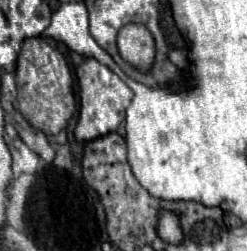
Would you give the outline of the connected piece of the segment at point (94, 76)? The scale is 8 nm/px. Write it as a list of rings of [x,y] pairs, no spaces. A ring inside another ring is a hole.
[[[94,58],[84,60],[78,66],[76,76],[80,86],[80,118],[76,124],[76,140],[90,142],[110,132],[116,132],[118,124],[124,120],[124,112],[128,104],[132,102],[132,90],[126,86],[126,82],[122,82],[114,72],[110,72]]]

